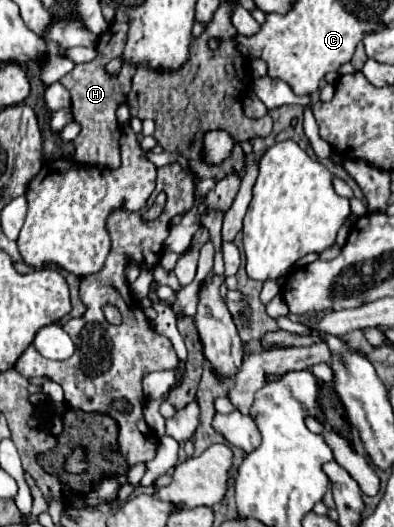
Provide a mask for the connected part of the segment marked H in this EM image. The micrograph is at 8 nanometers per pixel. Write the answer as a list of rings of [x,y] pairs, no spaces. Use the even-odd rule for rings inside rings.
[[[112,23],[106,33],[98,37],[96,51],[98,55],[82,65],[76,65],[70,73],[66,73],[60,83],[70,91],[72,95],[72,113],[74,119],[82,125],[80,135],[74,139],[74,159],[84,165],[100,165],[100,167],[118,167],[120,165],[120,151],[118,151],[118,139],[120,139],[120,125],[116,121],[116,107],[126,99],[130,91],[132,77],[136,73],[136,67],[132,63],[122,63],[118,75],[108,75],[106,65],[124,53],[124,43],[128,35],[128,23]]]

